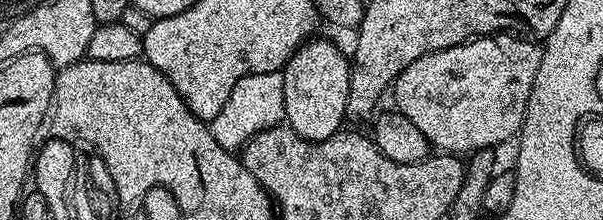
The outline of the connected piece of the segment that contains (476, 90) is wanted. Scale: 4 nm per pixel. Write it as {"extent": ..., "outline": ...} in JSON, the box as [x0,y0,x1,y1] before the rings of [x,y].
{"extent":[391,32,542,156],"outline":[[[506,32],[492,36],[471,38],[463,44],[452,46],[451,48],[443,48],[439,52],[431,52],[419,60],[407,64],[405,71],[393,81],[391,95],[393,94],[394,104],[392,105],[397,112],[402,113],[403,116],[411,120],[411,123],[415,124],[415,127],[419,128],[420,132],[423,132],[423,136],[429,141],[430,147],[436,148],[438,151],[448,152],[454,156],[468,156],[472,154],[474,150],[497,148],[500,142],[505,142],[508,138],[516,139],[518,135],[520,135],[521,125],[527,112],[527,100],[531,96],[531,88],[535,84],[535,72],[539,72],[539,64],[542,60],[542,47],[538,45],[536,41],[530,40],[525,36],[518,36],[512,32]]]}

